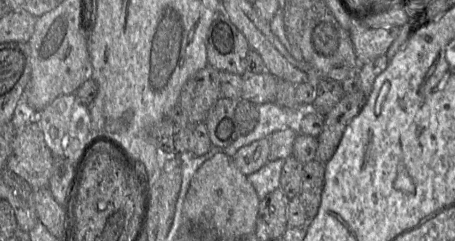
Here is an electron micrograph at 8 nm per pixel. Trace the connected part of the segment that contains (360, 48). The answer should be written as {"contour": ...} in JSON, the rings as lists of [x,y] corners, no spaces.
{"contour":[[[362,25],[351,27],[348,31],[359,64],[365,64],[386,54],[396,36],[397,27],[370,28]]]}

